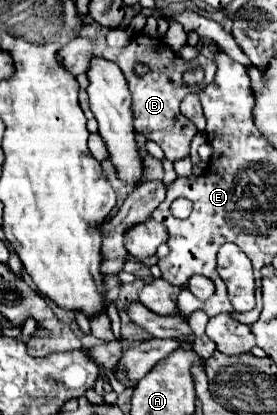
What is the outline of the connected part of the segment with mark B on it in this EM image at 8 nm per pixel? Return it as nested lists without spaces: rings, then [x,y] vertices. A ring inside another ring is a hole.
[[[137,34],[131,38],[131,42],[123,48],[107,48],[103,52],[103,58],[115,62],[128,82],[129,90],[133,94],[133,126],[139,134],[143,134],[147,140],[153,140],[161,146],[161,150],[165,152],[165,158],[175,162],[181,160],[189,154],[189,144],[191,138],[195,136],[197,128],[193,122],[189,122],[181,112],[179,112],[179,104],[181,100],[189,94],[195,92],[197,88],[191,88],[183,82],[183,72],[195,66],[201,66],[205,70],[205,82],[211,82],[215,76],[215,60],[205,58],[203,54],[199,54],[193,60],[183,60],[179,58],[175,52],[169,50],[169,46],[159,40],[159,38],[151,38],[145,34]],[[135,62],[143,62],[149,66],[149,72],[145,76],[135,76],[133,66]]]

